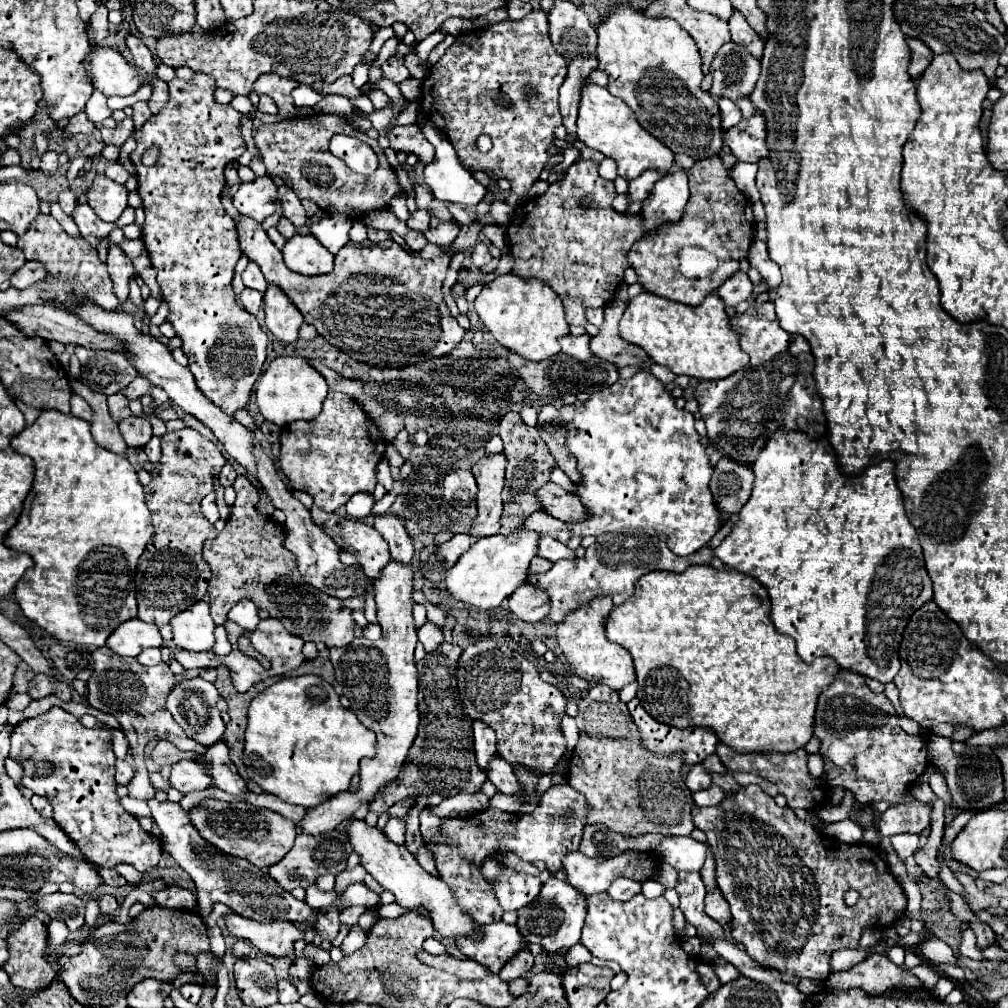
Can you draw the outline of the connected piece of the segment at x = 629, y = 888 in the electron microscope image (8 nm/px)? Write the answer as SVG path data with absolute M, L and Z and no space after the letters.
M620 878L620 880L614 880L614 882L612 882L608 894L610 894L614 900L630 900L632 896L640 894L640 890L642 890L642 884L640 884L640 882Z

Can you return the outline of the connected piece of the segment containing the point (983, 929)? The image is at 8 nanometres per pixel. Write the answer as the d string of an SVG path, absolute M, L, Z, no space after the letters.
M974 920L970 922L970 928L974 930L976 934L976 940L978 940L978 948L986 948L994 942L994 932L992 928L986 924L986 922L980 922L980 920Z

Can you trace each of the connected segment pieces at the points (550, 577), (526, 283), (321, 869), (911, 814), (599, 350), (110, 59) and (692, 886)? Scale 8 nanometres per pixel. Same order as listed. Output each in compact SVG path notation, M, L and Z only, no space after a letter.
M616 530L610 534L598 536L596 542L590 548L586 548L584 558L558 560L552 564L552 568L546 574L528 572L526 582L548 592L548 600L550 600L548 620L558 624L560 620L564 620L568 612L592 600L594 596L610 596L614 600L614 606L620 606L632 596L636 580L648 572L654 572L654 570L684 572L684 568L692 564L708 564L710 558L714 558L712 548L702 548L700 552L694 552L684 558L684 556L676 556L666 546L666 542L660 540L658 536L638 534L638 530Z
M516 274L498 276L482 288L482 292L474 300L474 308L484 326L504 348L534 362L558 354L558 338L568 334L568 322L564 318L560 296L556 296L556 292L552 292L548 284L536 278L524 280Z
M332 830L332 832L324 832L320 836L312 836L306 832L300 832L296 838L294 848L274 866L268 868L268 874L288 892L292 892L294 888L308 888L310 884L316 882L316 876L320 874L340 874L342 870L346 870L346 860L352 852L352 846L348 842L348 838L344 838L344 834Z
M896 804L880 814L878 820L878 832L882 836L894 836L894 834L920 834L930 824L930 812L932 804Z
M614 296L608 302L608 306L604 306L604 324L600 326L598 334L592 336L590 350L594 356L608 360L620 368L628 366L628 364L648 368L650 358L646 356L646 352L636 348L634 344L628 344L618 334L618 322L624 314L624 308L626 308L626 304L620 296Z
M94 46L90 56L90 78L106 96L132 96L142 86L144 76L118 50Z
M678 872L676 892L680 896L680 910L684 912L686 920L698 928L698 934L704 936L724 936L722 926L716 924L704 912L704 884L698 872Z

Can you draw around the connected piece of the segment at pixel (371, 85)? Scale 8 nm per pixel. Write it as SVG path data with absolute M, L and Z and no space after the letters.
M380 78L378 82L366 82L362 86L362 94L368 94L370 90L382 90L392 100L394 104L400 104L403 109L406 109L410 104L401 94L399 86L388 78Z

